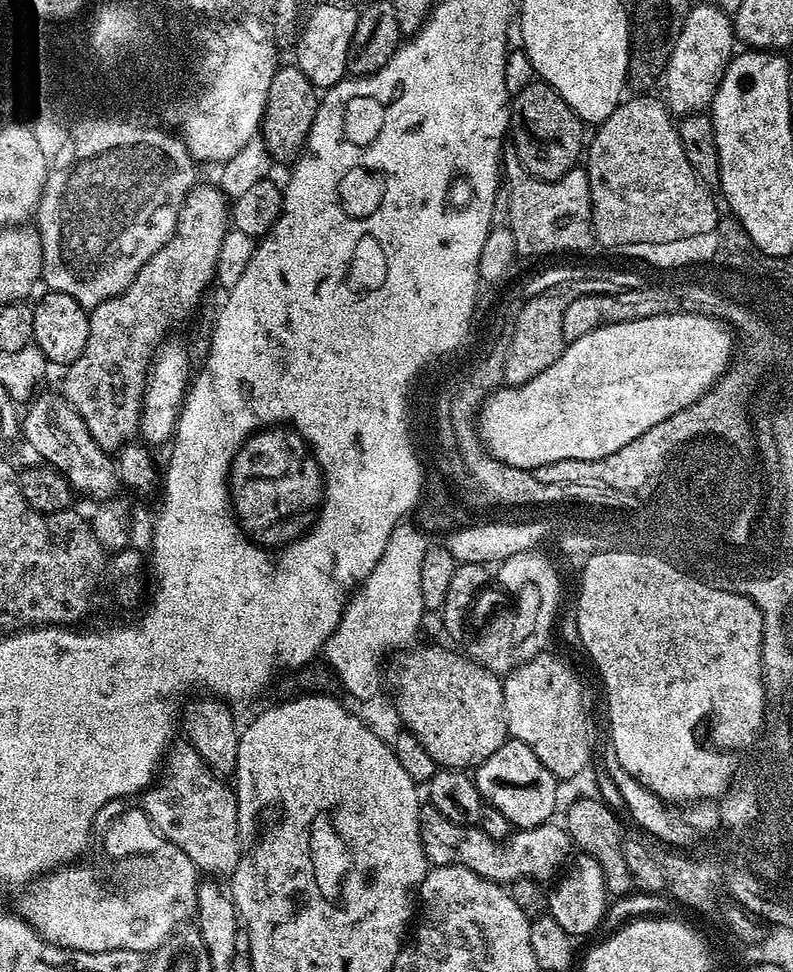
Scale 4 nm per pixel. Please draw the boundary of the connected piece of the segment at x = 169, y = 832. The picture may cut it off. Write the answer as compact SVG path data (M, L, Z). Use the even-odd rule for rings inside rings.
M181 742L180 745L177 743L175 746L169 747L163 761L162 767L156 777L155 780L152 781L151 784L148 785L147 788L144 789L142 795L138 800L138 807L145 812L148 816L150 822L157 829L160 836L163 837L165 841L168 840L173 844L177 849L175 850L179 855L185 856L186 858L190 858L190 862L194 862L194 866L204 874L207 874L212 878L221 878L220 876L227 877L233 870L236 869L236 864L240 860L240 827L238 826L238 810L236 809L236 794L235 791L231 787L228 788L223 779L217 777L216 773L212 771L212 769L206 766L206 762L198 753L193 750L192 745L187 742Z

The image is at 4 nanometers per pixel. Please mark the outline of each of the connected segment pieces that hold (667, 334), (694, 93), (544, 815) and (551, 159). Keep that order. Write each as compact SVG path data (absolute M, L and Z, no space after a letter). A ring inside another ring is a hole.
M660 312L657 316L647 316L630 322L618 322L610 326L602 326L598 330L590 330L590 334L582 334L582 338L571 341L552 366L542 370L536 377L530 378L524 385L501 386L492 392L479 409L479 438L493 459L525 470L540 468L548 463L562 462L563 459L606 458L607 455L614 454L616 450L622 449L639 435L645 434L651 427L657 426L671 415L678 414L684 408L690 407L692 403L698 402L705 392L711 390L734 359L732 336L728 331L730 328L725 321L716 320L712 316L703 316L697 312Z
M710 2L693 3L674 39L676 41L670 44L668 65L662 73L662 96L673 117L694 116L703 113L711 105L728 63L733 58L738 44L733 17Z
M511 738L505 740L498 750L494 750L494 754L490 754L490 758L486 762L482 762L479 768L475 769L474 779L483 799L491 807L502 810L502 814L506 814L508 821L517 829L533 828L539 824L549 823L553 819L552 811L556 808L558 781L550 774L550 770L546 770L546 766L542 766L542 762L538 762L534 750L520 740Z
M533 82L526 86L517 96L510 100L510 144L518 154L518 158L524 163L525 168L534 176L542 180L557 180L566 175L572 168L577 167L579 158L586 148L586 136L584 140L585 125L579 116L574 114L571 106L555 92L555 90L543 82Z

